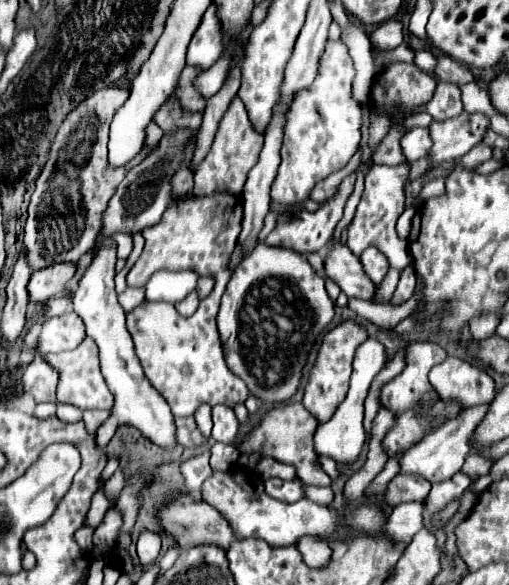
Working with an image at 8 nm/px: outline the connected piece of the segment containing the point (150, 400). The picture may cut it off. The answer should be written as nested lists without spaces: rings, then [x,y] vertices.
[[[104,235],[104,237],[96,239],[94,259],[90,261],[90,267],[86,267],[86,271],[78,283],[78,291],[74,293],[74,299],[72,299],[74,313],[86,325],[86,335],[92,337],[100,349],[102,375],[104,375],[110,391],[116,397],[110,419],[98,428],[97,446],[105,450],[118,425],[134,425],[150,441],[168,449],[168,447],[176,445],[174,417],[170,413],[166,399],[162,399],[162,395],[146,379],[140,359],[136,357],[132,337],[124,323],[126,321],[124,309],[118,305],[118,297],[114,291],[114,275],[116,275],[116,247],[114,247],[114,239],[110,235]]]

